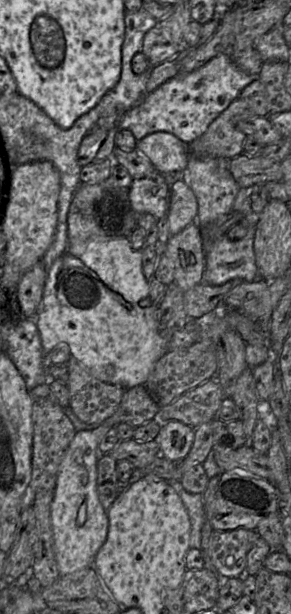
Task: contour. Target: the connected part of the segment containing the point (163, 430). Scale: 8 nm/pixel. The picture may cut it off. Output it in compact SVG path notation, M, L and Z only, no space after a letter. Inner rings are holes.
M177 420L162 422L155 438L161 456L172 462L179 462L189 453L195 437L195 429Z

